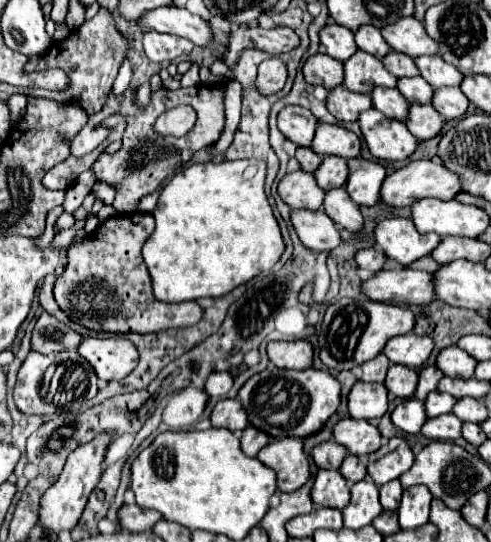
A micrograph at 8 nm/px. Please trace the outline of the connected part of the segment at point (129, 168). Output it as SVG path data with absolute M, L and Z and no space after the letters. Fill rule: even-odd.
M197 84L193 88L181 88L181 90L167 90L167 88L159 88L157 92L151 94L151 102L147 106L137 106L135 104L137 100L137 90L135 88L127 88L125 94L123 94L123 102L117 104L117 96L115 92L111 90L109 96L107 96L107 104L89 116L85 128L82 128L77 136L74 137L70 144L70 152L74 153L74 144L82 135L90 135L93 133L93 129L99 129L99 124L105 119L105 116L113 114L113 112L121 112L127 116L127 128L125 128L125 134L123 134L123 146L121 150L117 150L115 154L101 154L91 170L95 174L95 178L99 182L107 182L109 186L115 188L117 196L115 196L115 210L117 212L133 212L135 206L137 206L137 200L145 194L151 194L151 192L159 192L161 188L161 182L175 176L177 170L181 166L185 166L193 154L201 148L207 148L207 146L213 146L223 128L225 128L225 112L223 112L223 96L221 96L221 90L213 88L213 86L203 86L203 84ZM179 104L187 104L191 108L195 108L197 112L197 122L195 126L181 138L175 138L175 136L161 136L159 132L155 132L153 124L155 120L169 108L173 106L179 106Z

